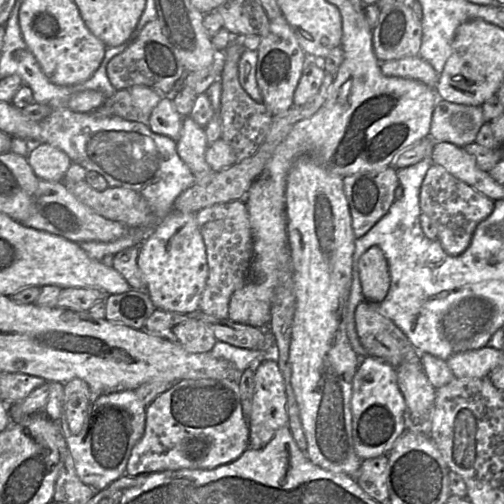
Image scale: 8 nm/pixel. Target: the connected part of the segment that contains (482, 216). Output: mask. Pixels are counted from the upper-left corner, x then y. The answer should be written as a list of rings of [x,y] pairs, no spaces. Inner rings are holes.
[[[435,163],[428,169],[421,185],[421,211],[436,225],[438,241],[453,256],[462,254],[469,247],[476,227],[492,213],[494,205],[494,200]]]

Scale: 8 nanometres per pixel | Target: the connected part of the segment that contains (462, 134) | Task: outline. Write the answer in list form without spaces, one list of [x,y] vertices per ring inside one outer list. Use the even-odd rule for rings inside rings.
[[[440,99],[433,110],[429,136],[435,142],[450,142],[464,147],[475,142],[485,123],[481,106]]]

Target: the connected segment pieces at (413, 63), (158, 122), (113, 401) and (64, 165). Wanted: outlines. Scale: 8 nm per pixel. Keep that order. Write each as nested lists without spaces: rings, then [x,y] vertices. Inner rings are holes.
[[[420,56],[381,62],[380,70],[386,76],[417,80],[433,88],[436,87],[440,75]]]
[[[162,97],[148,118],[147,125],[152,132],[168,136],[177,142],[181,134],[183,118],[176,111],[172,99]]]
[[[72,379],[64,384],[63,406],[59,421],[57,422],[65,439],[68,451],[73,459],[75,472],[80,481],[99,492],[107,488],[111,483],[125,475],[127,462],[133,447],[140,441],[145,431],[145,409],[146,406],[138,399],[135,390],[124,390],[112,393],[101,394],[91,402],[88,399],[88,409],[84,423],[77,434],[70,432],[67,424],[64,402],[67,402],[74,393],[84,394],[84,387],[88,384],[81,379]]]
[[[47,143],[36,146],[26,158],[36,177],[49,182],[62,182],[72,163],[65,152]]]

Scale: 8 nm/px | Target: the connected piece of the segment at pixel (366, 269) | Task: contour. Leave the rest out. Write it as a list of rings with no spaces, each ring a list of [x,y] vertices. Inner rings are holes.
[[[378,246],[365,251],[358,261],[359,278],[365,299],[371,303],[382,302],[390,288],[387,259]]]

